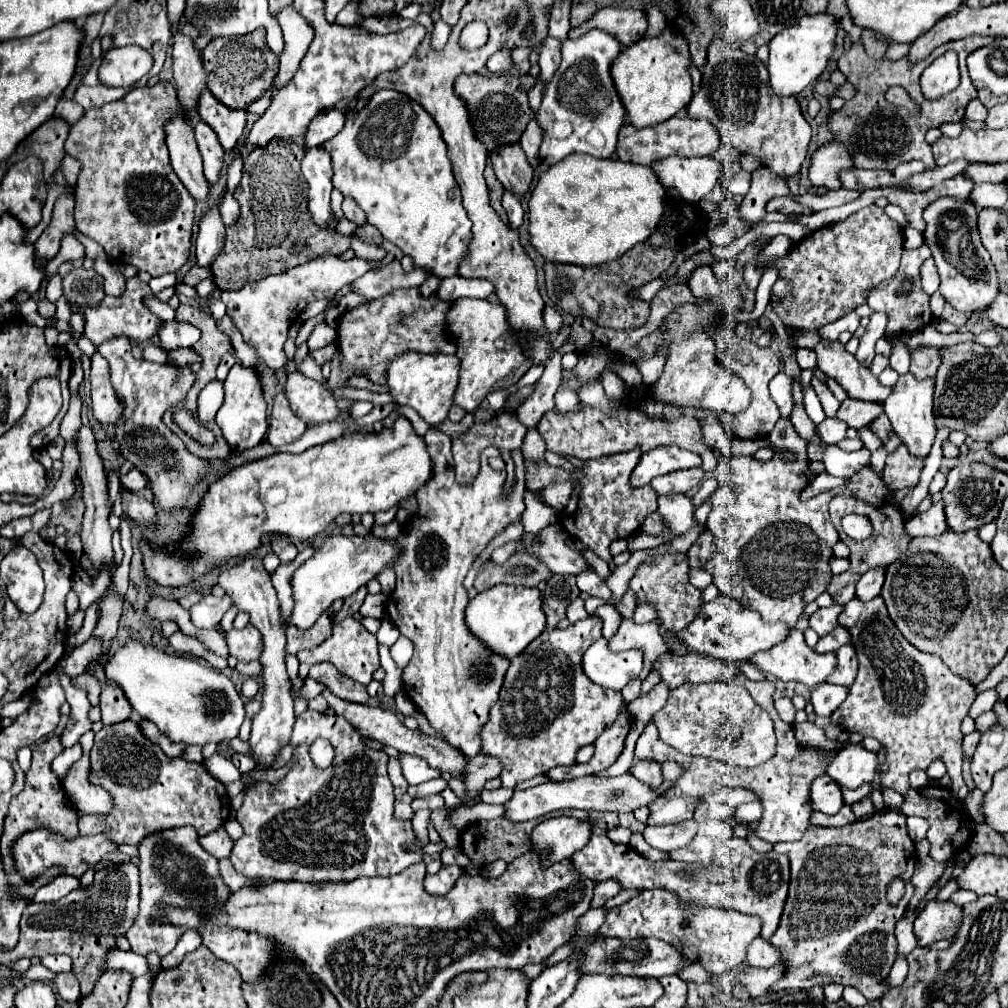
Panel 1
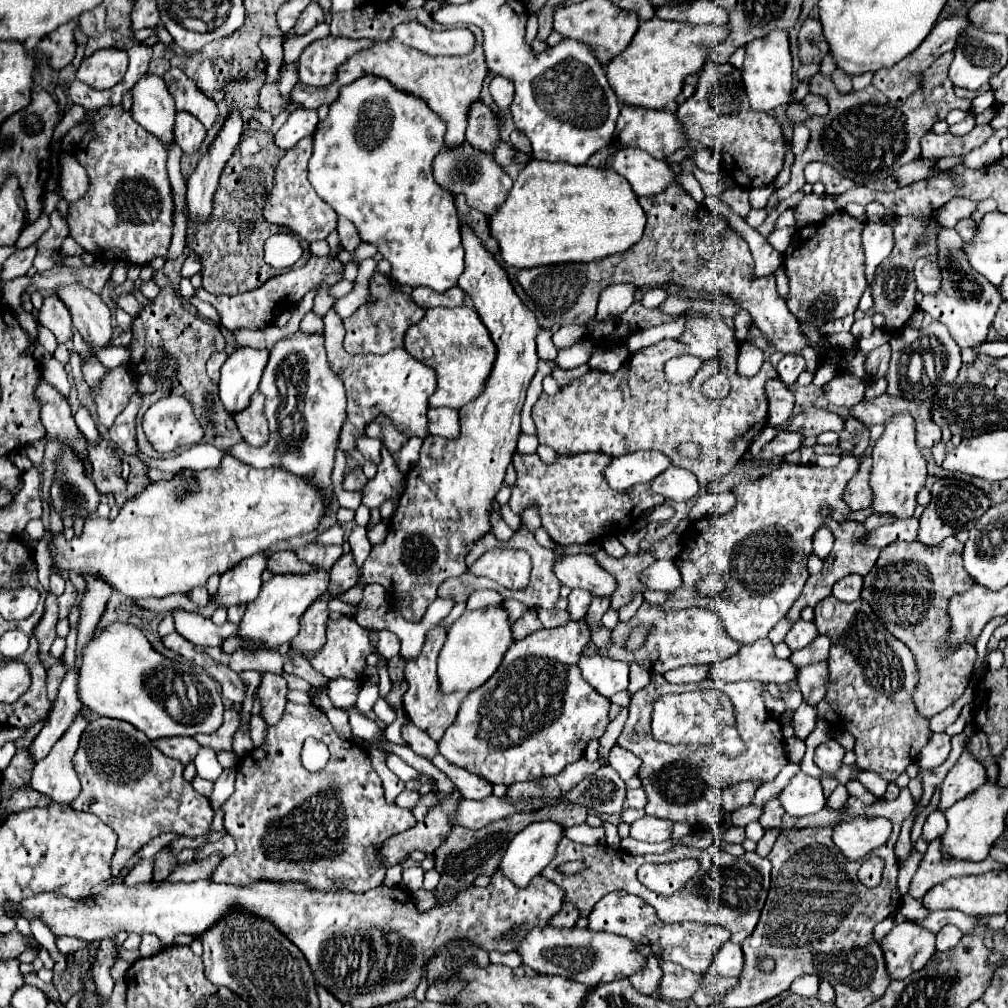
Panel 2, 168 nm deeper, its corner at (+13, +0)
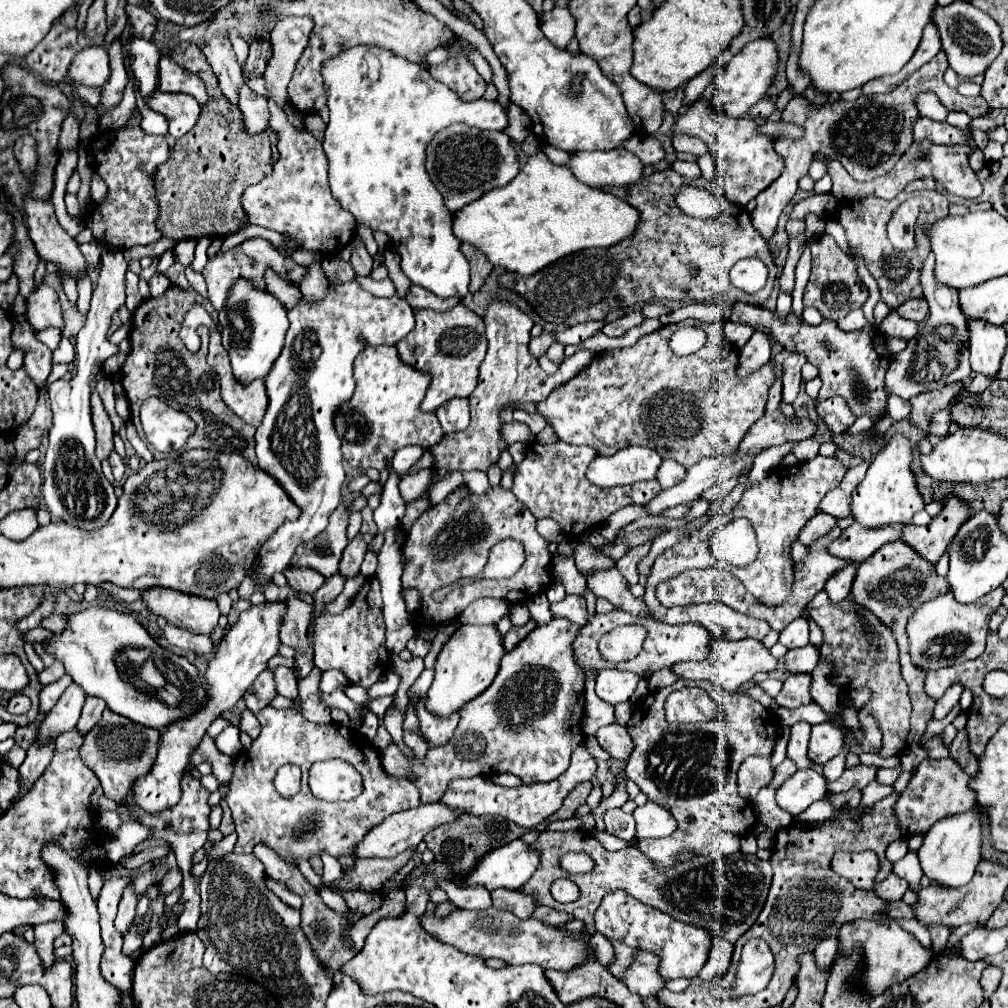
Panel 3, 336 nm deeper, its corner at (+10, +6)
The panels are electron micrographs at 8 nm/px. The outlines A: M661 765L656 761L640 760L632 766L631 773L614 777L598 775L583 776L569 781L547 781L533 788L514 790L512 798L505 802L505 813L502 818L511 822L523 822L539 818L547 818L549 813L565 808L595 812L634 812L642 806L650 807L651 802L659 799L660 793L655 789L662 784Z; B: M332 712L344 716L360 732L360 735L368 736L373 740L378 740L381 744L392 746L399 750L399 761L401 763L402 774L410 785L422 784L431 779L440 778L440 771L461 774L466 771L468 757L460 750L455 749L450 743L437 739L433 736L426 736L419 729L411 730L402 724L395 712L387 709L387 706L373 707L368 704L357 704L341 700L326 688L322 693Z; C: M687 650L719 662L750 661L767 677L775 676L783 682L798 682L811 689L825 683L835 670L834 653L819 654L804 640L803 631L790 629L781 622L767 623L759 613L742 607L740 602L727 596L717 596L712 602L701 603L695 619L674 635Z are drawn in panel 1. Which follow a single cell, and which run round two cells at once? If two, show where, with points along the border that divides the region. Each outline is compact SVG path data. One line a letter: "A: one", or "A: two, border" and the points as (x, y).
A: two, border (629, 773), (642, 781), (654, 789)
B: two, border (400, 753), (406, 752), (420, 757), (439, 771)
C: two, border (791, 630), (780, 641), (758, 651), (749, 660)

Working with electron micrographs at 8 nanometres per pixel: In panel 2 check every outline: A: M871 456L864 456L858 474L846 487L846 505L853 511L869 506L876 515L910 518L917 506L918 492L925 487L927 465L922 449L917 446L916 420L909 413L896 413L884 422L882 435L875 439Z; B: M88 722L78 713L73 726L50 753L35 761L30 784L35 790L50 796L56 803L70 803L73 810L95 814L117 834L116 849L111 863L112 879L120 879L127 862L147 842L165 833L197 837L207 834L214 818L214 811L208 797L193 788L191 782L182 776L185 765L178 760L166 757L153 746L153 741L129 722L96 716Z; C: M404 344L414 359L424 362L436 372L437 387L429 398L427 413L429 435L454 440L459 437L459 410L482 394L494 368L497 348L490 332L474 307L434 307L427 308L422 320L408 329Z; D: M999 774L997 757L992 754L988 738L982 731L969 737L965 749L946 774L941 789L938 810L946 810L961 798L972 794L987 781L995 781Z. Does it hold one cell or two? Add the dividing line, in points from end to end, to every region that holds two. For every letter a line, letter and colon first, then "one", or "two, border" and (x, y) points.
A: two, border (871, 455), (872, 465), (869, 475), (869, 485), (873, 492), (871, 506)
B: two, border (89, 722), (81, 732), (72, 759), (80, 789), (71, 803)
C: two, border (429, 407), (446, 406), (458, 411)
D: two, border (965, 749), (967, 748), (982, 762), (987, 780)

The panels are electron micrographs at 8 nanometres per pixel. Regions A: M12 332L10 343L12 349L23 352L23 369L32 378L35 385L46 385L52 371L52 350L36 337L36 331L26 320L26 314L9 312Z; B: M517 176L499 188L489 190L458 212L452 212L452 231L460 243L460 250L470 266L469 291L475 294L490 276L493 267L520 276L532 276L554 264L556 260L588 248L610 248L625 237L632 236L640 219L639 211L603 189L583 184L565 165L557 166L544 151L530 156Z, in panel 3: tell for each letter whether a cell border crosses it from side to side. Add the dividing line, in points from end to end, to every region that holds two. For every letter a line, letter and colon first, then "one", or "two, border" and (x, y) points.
A: one
B: two, border (460, 245), (464, 242), (472, 245), (494, 266)

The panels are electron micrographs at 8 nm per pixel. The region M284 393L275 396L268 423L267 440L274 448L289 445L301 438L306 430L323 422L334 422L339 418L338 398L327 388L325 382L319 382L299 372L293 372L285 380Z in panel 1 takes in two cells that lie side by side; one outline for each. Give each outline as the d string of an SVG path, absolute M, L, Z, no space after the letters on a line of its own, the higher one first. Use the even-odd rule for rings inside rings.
M299 371L287 376L284 388L293 414L307 425L307 429L339 418L338 398L325 382L307 378Z
M285 393L277 394L274 401L267 440L270 446L277 448L297 441L308 429L307 425L293 414Z

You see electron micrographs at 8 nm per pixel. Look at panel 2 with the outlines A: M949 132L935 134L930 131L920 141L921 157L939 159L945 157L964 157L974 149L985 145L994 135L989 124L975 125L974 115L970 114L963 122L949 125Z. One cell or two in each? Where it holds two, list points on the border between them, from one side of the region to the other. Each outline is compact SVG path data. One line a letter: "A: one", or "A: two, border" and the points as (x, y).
A: two, border (974, 124), (972, 129), (962, 135), (948, 132)

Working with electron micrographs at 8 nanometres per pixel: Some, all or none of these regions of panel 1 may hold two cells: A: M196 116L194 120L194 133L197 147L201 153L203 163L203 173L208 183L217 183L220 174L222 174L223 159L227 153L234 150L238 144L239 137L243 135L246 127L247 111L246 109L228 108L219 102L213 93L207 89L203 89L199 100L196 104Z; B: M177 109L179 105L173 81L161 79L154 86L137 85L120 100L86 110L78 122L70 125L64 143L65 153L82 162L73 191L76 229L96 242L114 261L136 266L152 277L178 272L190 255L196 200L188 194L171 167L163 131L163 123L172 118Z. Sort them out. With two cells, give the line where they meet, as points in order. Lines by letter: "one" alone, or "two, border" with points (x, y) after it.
A: two, border (197, 118), (202, 119), (211, 128), (219, 144), (226, 151)
B: one

